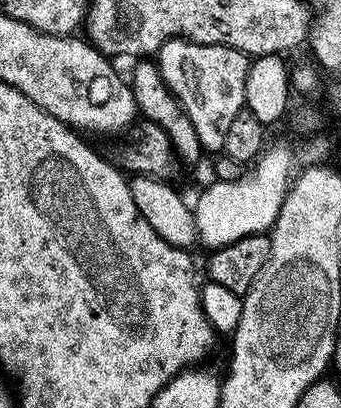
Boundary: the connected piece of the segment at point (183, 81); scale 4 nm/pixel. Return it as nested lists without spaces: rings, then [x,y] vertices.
[[[179,38],[164,42],[156,59],[164,82],[168,82],[172,94],[176,94],[188,118],[192,118],[192,126],[196,126],[196,134],[200,134],[203,149],[210,154],[221,153],[232,118],[246,107],[244,82],[248,78],[251,57],[224,46],[192,44]]]

